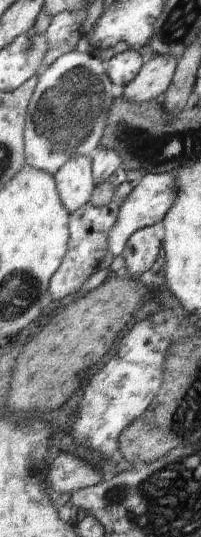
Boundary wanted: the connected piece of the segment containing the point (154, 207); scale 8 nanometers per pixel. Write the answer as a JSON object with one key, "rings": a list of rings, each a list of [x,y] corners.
{"rings":[[[174,173],[169,174],[145,174],[140,182],[133,187],[131,193],[120,205],[121,209],[117,218],[116,226],[113,227],[108,239],[108,250],[114,255],[122,255],[128,239],[140,229],[147,226],[160,228],[161,223],[170,213],[174,206],[174,199],[178,195],[178,184]]]}

